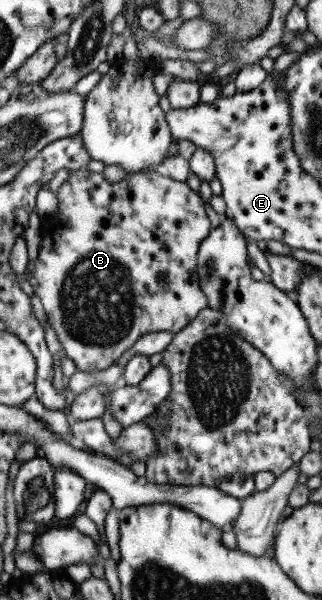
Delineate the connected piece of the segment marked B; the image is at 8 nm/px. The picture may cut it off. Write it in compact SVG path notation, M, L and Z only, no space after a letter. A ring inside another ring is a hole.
M87 169L69 170L67 179L58 187L56 193L56 211L43 219L40 225L40 242L36 258L25 266L27 282L32 287L34 295L39 297L45 311L47 323L54 330L65 356L72 359L76 370L88 373L97 373L115 363L139 337L154 331L170 331L173 334L180 331L188 322L197 316L197 313L207 307L206 296L201 292L197 280L196 254L200 242L211 230L210 222L203 210L201 197L194 192L184 181L174 181L164 175L160 169L150 169L148 172L133 173L124 176L116 183L108 183L102 173ZM159 275L165 275L165 282L161 284Z

